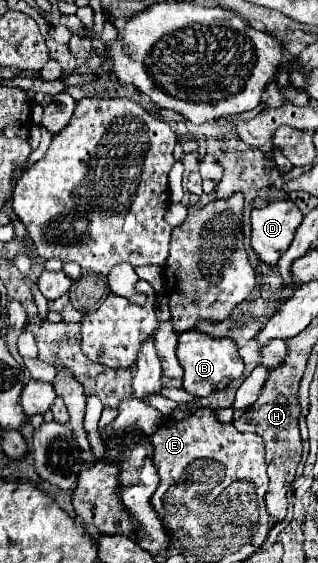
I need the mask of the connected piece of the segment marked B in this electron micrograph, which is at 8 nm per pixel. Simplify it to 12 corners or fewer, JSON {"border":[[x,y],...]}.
{"border":[[180,333],[184,389],[208,397],[240,379],[244,361],[230,339]]}

